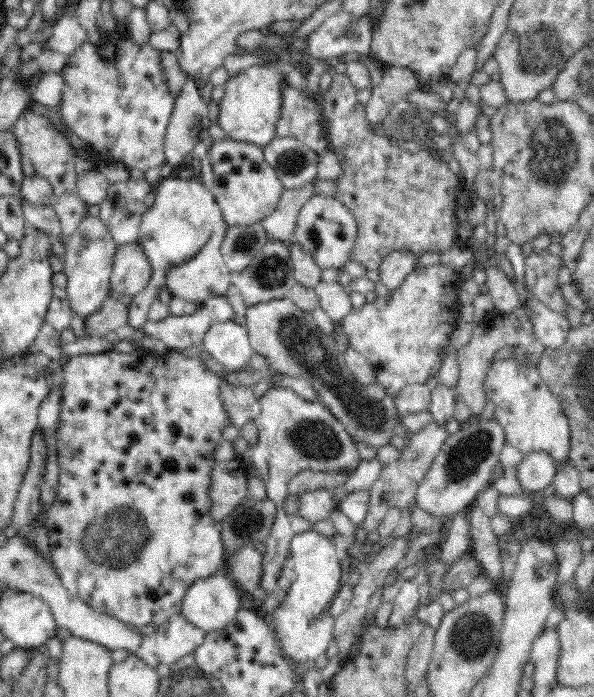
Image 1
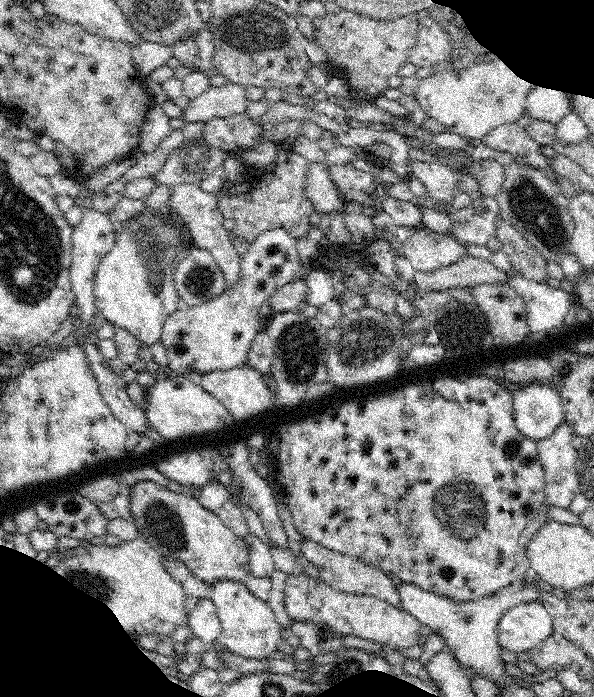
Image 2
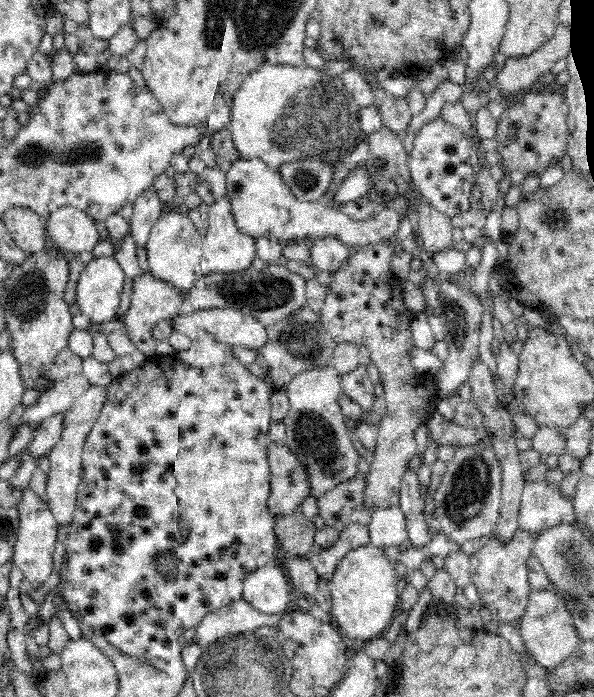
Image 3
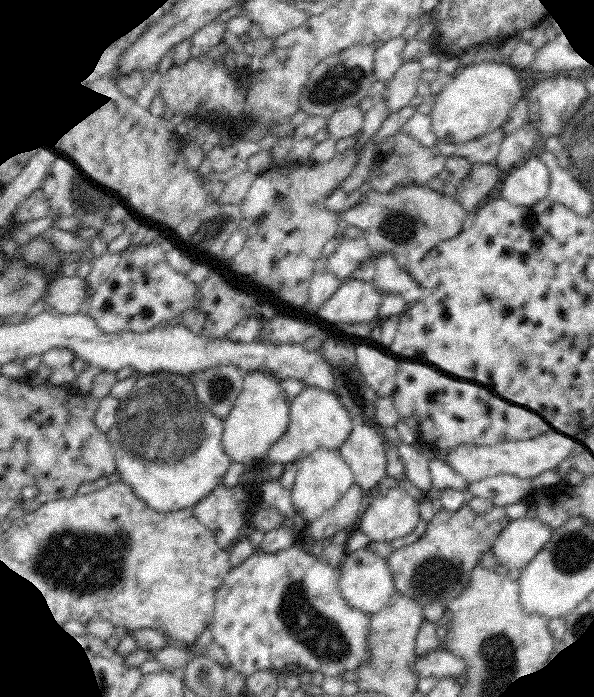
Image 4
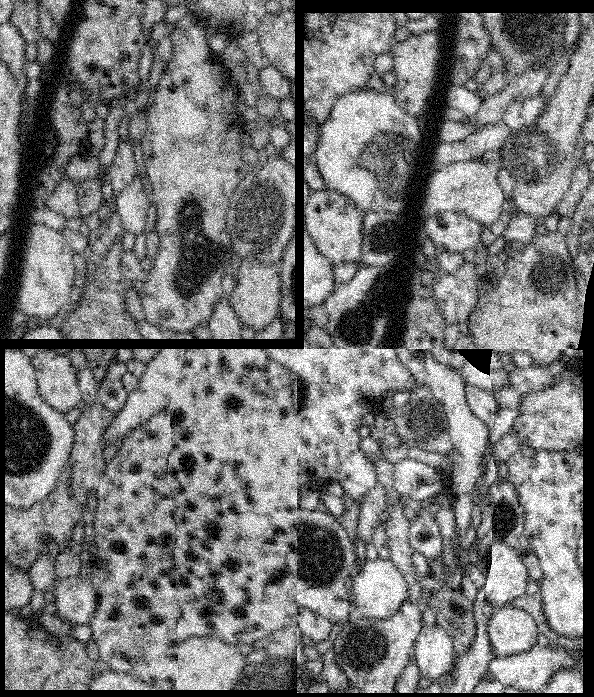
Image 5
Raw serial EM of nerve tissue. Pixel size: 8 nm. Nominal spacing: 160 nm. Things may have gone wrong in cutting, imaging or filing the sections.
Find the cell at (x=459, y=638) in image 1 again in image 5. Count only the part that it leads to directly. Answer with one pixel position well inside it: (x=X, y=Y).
(x=258, y=301)

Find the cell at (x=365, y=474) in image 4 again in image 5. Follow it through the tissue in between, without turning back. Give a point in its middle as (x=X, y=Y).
(x=511, y=632)

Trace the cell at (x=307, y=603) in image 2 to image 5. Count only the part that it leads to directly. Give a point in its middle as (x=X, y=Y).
(x=76, y=597)

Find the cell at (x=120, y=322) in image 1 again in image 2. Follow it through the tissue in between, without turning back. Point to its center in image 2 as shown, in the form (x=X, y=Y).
(x=258, y=493)

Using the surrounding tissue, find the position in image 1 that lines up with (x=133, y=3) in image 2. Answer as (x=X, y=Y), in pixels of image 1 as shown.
(x=543, y=27)

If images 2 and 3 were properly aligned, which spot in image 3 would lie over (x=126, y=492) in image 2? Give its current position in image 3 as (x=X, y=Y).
(x=33, y=261)

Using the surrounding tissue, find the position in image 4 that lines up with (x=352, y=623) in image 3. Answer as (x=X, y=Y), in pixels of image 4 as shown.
(x=507, y=97)

